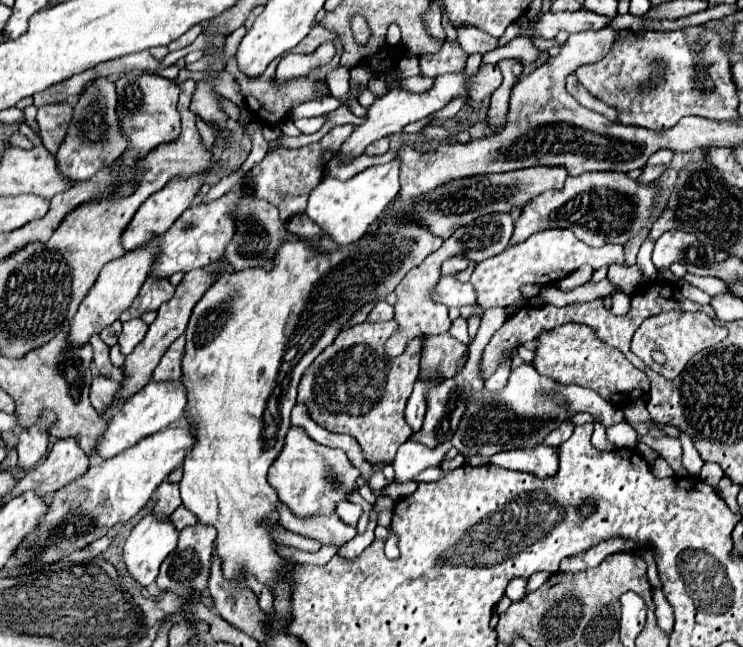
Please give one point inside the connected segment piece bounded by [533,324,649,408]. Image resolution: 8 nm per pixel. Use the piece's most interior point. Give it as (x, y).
(570, 353)

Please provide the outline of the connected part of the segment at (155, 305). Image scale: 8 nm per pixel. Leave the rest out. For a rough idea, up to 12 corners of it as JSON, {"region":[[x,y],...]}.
{"region":[[149,276],[135,302],[119,316],[121,322],[159,310],[171,300],[175,286]]}

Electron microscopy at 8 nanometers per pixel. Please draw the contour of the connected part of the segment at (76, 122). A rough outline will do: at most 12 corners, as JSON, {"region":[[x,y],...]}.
{"region":[[93,80],[55,160],[79,182],[125,148],[115,84]]}

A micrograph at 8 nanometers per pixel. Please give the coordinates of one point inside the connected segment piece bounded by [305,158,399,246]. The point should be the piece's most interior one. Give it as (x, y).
(344, 210)

